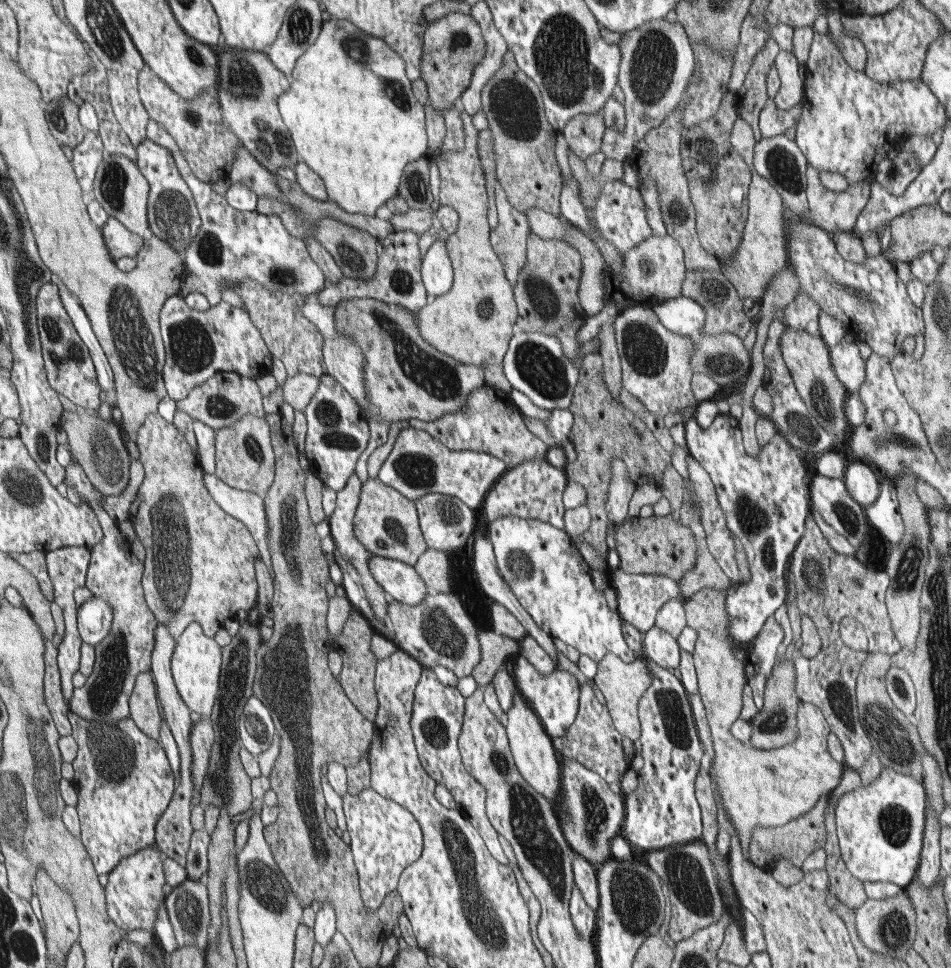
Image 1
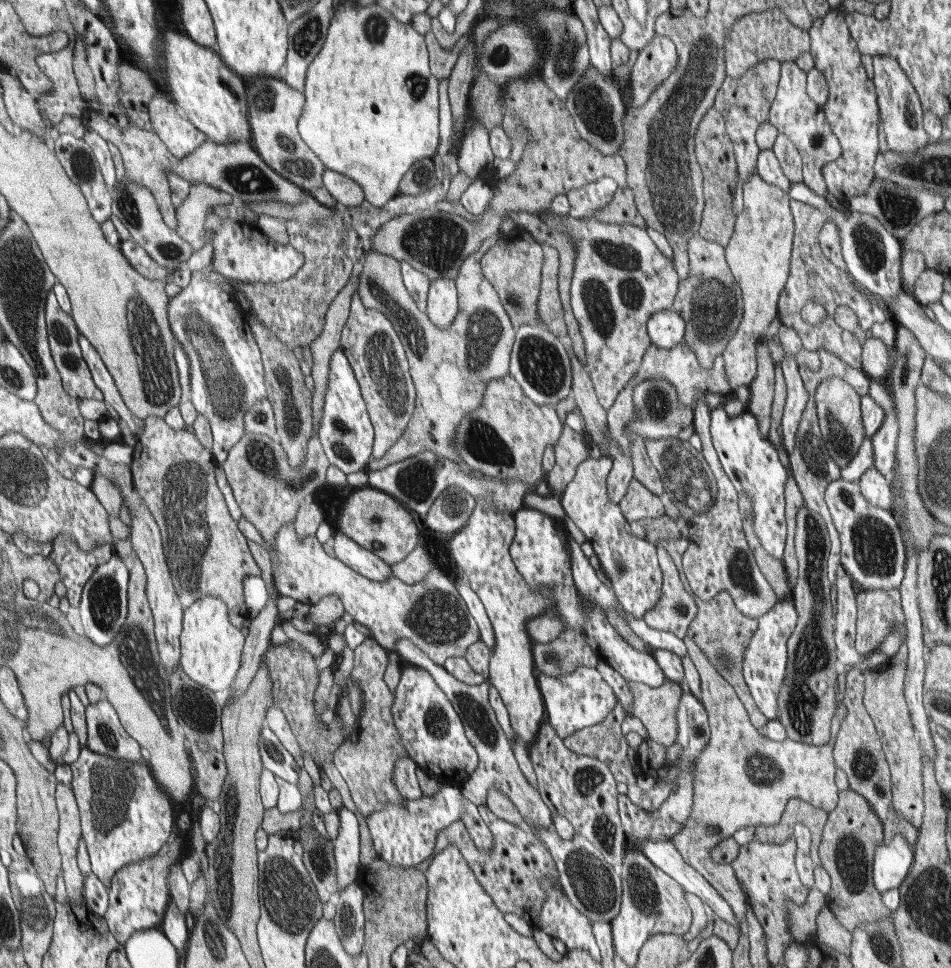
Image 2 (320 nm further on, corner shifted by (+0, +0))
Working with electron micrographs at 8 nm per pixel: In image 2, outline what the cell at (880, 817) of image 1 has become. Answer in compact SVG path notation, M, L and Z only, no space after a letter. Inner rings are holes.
M901 834L883 840L875 850L872 865L872 878L875 887L882 893L899 889L910 873L914 849L905 841Z

